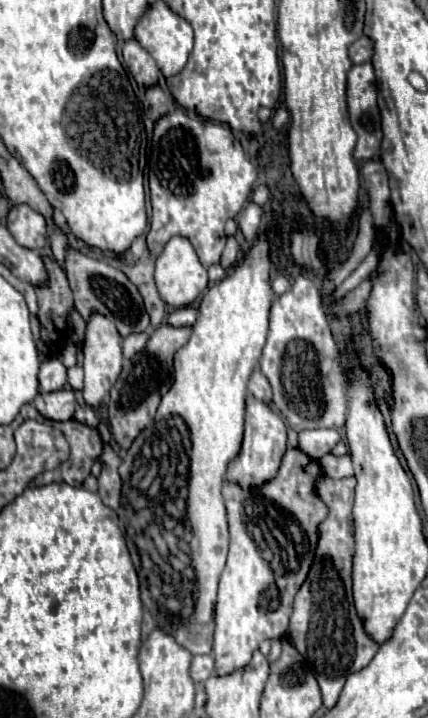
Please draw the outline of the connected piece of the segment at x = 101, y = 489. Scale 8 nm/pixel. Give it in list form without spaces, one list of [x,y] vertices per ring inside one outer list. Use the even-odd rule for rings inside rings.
[[[106,444],[100,460],[102,460],[102,474],[98,476],[98,494],[108,508],[116,510],[120,504],[120,488],[122,488],[122,480],[118,474],[120,456],[112,450],[110,444]]]

